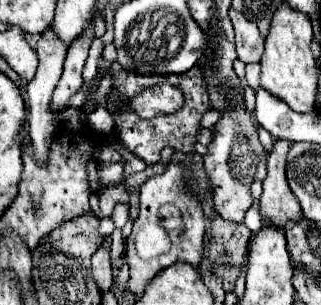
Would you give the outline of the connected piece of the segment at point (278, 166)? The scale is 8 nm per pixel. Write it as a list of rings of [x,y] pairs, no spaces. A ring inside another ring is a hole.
[[[276,140],[274,150],[268,156],[268,176],[264,180],[264,192],[260,196],[260,218],[264,224],[272,224],[284,230],[286,222],[298,222],[302,212],[298,200],[292,196],[286,182],[286,154],[290,144]]]

